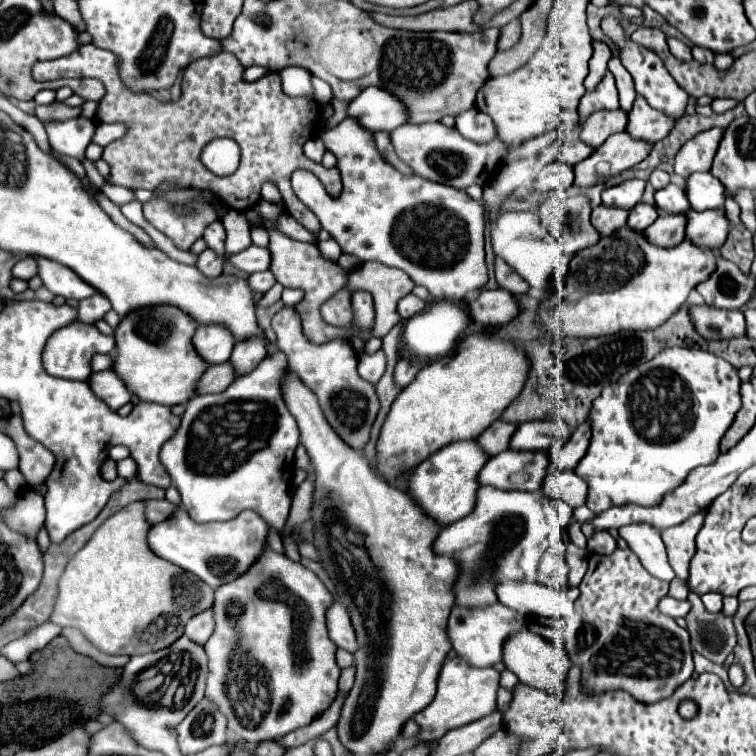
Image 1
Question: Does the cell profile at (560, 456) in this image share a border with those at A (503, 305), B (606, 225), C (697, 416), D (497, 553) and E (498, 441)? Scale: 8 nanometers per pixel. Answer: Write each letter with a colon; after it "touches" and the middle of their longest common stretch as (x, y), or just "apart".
A: apart
B: apart
C: touches (589, 443)
D: apart
E: apart

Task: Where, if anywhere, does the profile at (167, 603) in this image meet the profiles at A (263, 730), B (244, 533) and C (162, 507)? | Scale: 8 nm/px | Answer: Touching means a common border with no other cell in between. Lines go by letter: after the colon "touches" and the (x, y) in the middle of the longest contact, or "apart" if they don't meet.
A: touches (213, 597)
B: touches (175, 563)
C: touches (145, 514)

